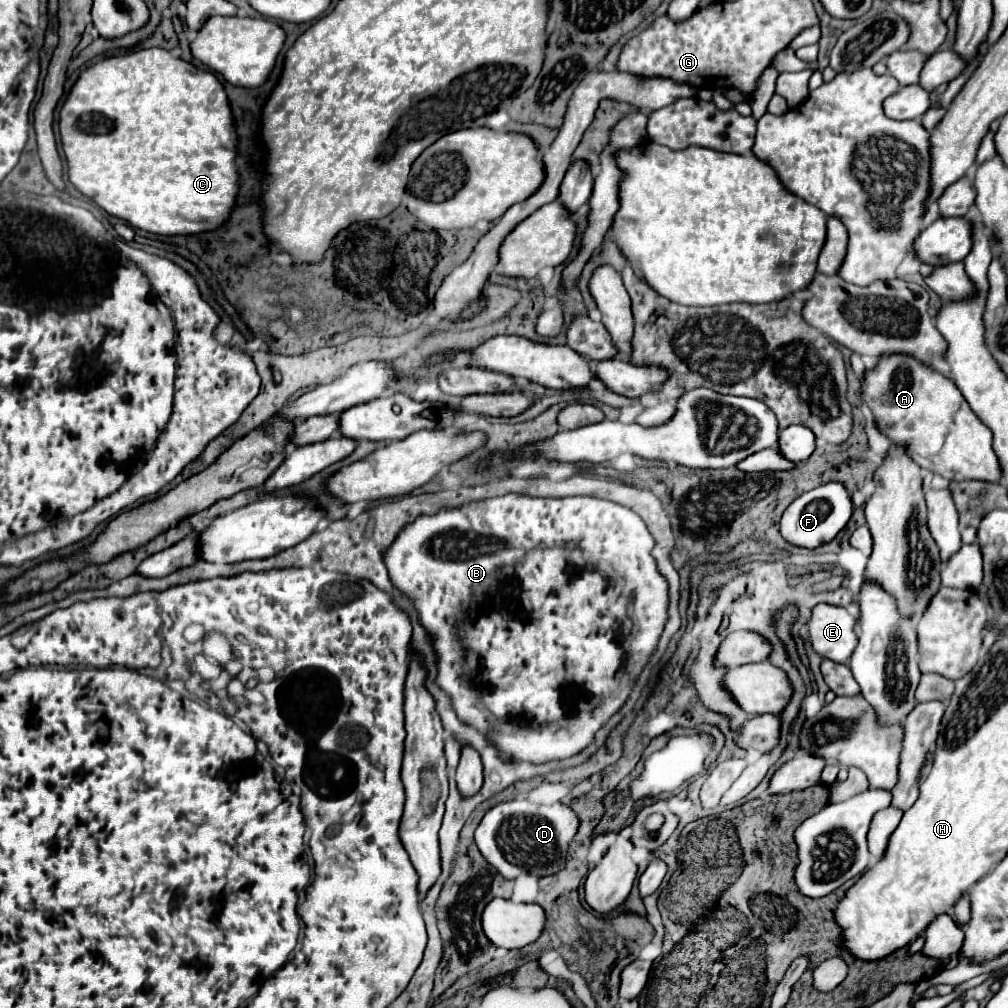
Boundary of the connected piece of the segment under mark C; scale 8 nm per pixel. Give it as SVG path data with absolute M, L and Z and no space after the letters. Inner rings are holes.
M157 47L155 49L139 49L139 51L131 51L125 55L115 55L115 57L97 61L91 67L87 67L79 75L79 79L75 81L75 85L71 87L69 95L63 101L63 107L59 111L59 133L61 133L63 155L67 161L69 183L73 183L79 193L93 199L109 215L119 217L137 229L145 229L145 231L157 233L157 235L193 235L193 233L209 231L209 229L223 225L229 217L229 211L233 209L239 177L235 171L233 117L231 117L231 107L229 107L225 89L213 73L203 71L203 69L199 69L179 57L173 57L165 49L157 49Z

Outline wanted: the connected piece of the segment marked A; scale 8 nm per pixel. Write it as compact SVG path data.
M903 353L883 355L883 359L879 359L875 369L865 371L861 379L861 399L871 409L875 423L879 425L879 431L885 433L893 445L903 445L907 455L917 465L927 467L949 481L977 479L977 481L997 483L1001 479L1001 467L991 447L993 441L991 429L977 419L977 415L971 411L961 391L953 385L949 377L941 375L929 365L923 365L917 357L903 355Z

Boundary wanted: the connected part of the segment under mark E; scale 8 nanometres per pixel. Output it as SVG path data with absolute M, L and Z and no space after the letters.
M819 603L811 611L809 641L821 657L833 659L835 663L845 663L857 645L853 627L855 617L847 609Z

